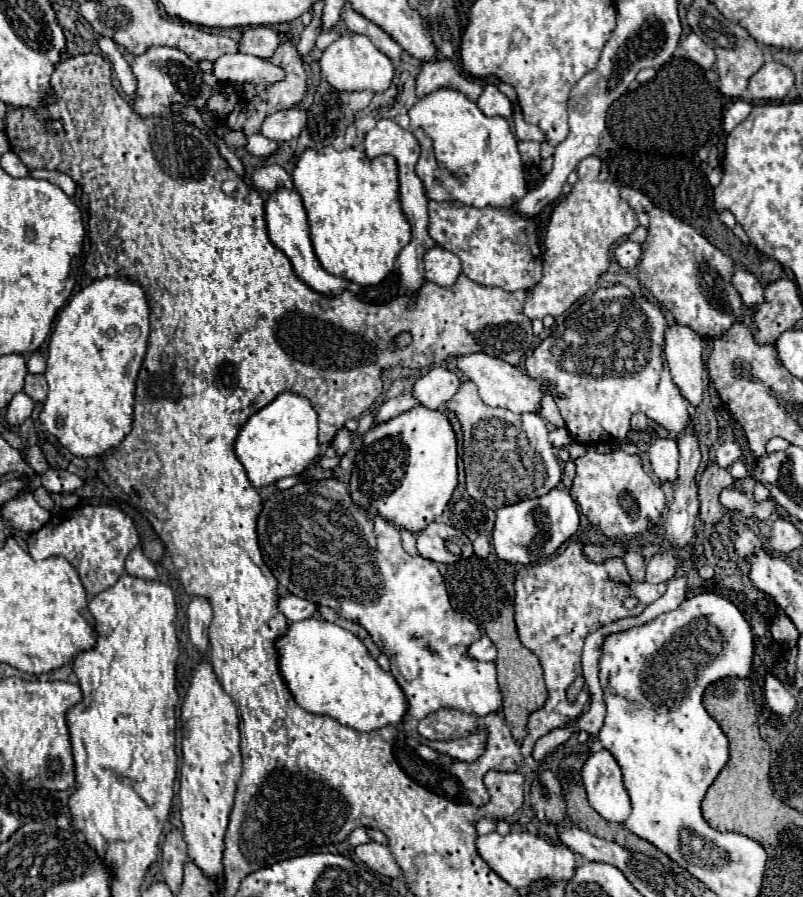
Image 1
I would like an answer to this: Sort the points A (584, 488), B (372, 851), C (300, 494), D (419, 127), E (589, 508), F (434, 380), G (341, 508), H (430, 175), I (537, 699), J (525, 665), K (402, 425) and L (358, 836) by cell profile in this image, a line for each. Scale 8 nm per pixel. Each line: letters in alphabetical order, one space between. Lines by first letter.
A E
B
C G
D H
F
I J
K
L

